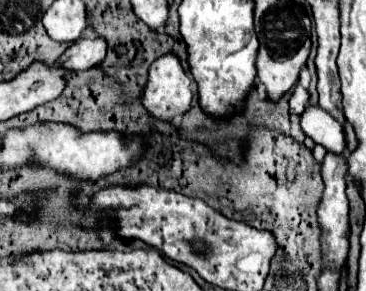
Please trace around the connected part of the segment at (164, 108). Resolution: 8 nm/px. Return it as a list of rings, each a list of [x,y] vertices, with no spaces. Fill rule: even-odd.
[[[165,54],[159,60],[153,62],[153,66],[149,68],[149,80],[145,84],[143,96],[141,96],[141,104],[147,110],[149,116],[163,120],[163,122],[173,122],[177,116],[183,116],[193,100],[193,80],[189,78],[189,74],[181,68],[181,62],[177,56],[173,54]]]

